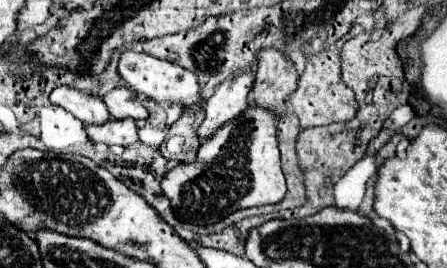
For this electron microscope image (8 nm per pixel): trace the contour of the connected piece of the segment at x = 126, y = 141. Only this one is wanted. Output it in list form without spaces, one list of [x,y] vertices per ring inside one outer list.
[[[111,118],[107,120],[105,124],[91,124],[91,126],[85,126],[85,132],[89,136],[91,142],[95,144],[119,144],[119,146],[129,146],[133,142],[137,142],[137,126],[135,126],[135,120],[117,120],[117,118]]]

